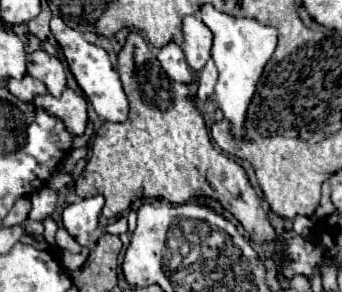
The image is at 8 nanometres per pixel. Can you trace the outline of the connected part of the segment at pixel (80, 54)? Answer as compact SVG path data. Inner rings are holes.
M54 17L50 21L50 29L52 29L52 35L56 37L58 45L62 47L62 53L64 53L64 57L68 61L68 67L70 67L74 79L78 81L80 89L84 91L84 95L92 103L98 117L104 119L104 121L114 121L114 123L126 121L128 119L128 99L126 99L126 93L122 91L118 71L112 65L108 53L102 47L84 41L82 35L78 31L74 31L72 27L68 27L60 17Z

